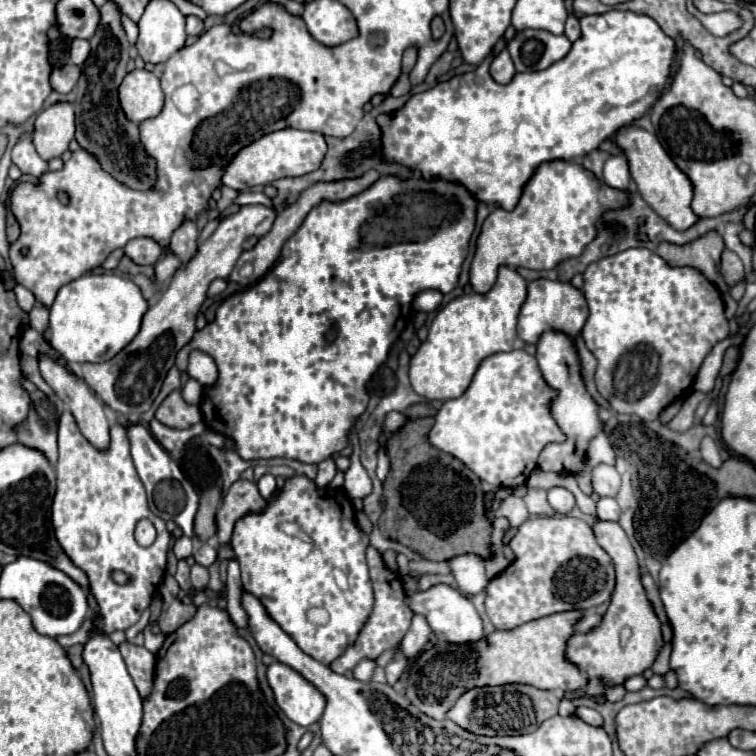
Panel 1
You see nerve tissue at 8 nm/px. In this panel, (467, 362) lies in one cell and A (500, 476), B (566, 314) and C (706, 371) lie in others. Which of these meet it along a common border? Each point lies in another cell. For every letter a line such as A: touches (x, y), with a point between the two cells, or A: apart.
A: touches (475, 372)
B: touches (519, 311)
C: apart

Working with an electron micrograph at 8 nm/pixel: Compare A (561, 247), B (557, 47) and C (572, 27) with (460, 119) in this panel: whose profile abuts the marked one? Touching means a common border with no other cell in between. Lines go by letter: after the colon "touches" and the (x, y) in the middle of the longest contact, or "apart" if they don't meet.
A: touches (530, 179)
B: touches (551, 64)
C: touches (580, 30)

